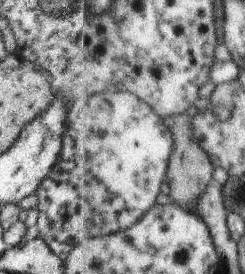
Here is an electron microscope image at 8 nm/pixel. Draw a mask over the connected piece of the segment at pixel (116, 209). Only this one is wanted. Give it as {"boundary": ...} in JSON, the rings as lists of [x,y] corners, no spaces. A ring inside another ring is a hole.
{"boundary":[[[119,89],[119,92],[74,99],[62,141],[58,162],[36,190],[39,215],[34,235],[41,237],[57,256],[64,258],[79,240],[127,230],[157,205],[163,184],[168,182],[176,140],[166,119],[147,101],[135,96],[134,92]]]}

